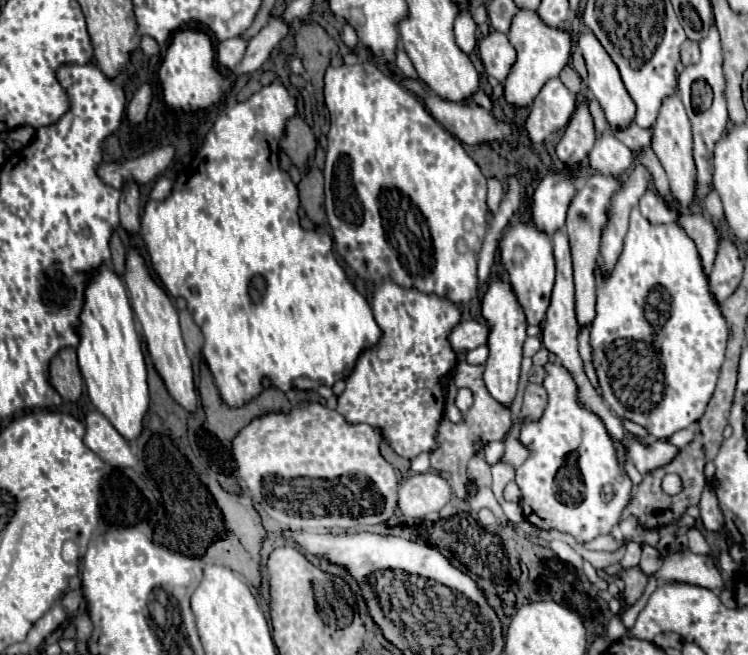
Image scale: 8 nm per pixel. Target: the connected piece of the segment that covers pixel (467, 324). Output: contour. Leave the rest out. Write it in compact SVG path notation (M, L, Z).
M463 320L449 332L449 346L457 350L459 358L459 352L469 352L481 344L487 344L487 334L489 328L485 324L479 324L475 320Z

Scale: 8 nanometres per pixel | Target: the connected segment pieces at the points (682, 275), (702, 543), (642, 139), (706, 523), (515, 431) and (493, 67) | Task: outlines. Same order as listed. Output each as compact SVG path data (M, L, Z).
M633 208L617 266L609 274L597 268L595 278L597 302L591 322L591 354L603 400L621 420L641 424L655 438L669 438L677 430L699 422L725 360L729 330L709 292L695 242L677 224L651 224L639 208Z
M689 528L687 530L687 538L689 538L689 550L691 552L695 552L695 554L711 554L711 550L709 550L709 544L707 544L707 540L703 538L703 534L701 534L701 530L699 528Z
M635 122L625 128L625 130L611 130L613 136L617 136L625 146L629 146L633 152L639 152L641 148L651 146L651 138L653 138L653 130L651 128L641 128Z
M707 486L703 490L701 502L699 502L699 512L701 512L701 526L709 532L717 532L723 528L723 514L719 510L719 502L715 496L715 490Z
M515 424L505 440L505 456L503 456L503 462L509 462L513 466L521 466L525 460L529 458L529 450L527 446L521 444L519 440L519 426Z
M491 32L479 42L479 56L483 60L485 72L499 82L503 82L517 58L515 48L509 44L507 36L501 32Z

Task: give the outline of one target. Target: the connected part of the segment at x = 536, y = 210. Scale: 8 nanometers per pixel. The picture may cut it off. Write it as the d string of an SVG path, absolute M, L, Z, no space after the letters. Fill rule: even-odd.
M557 172L545 176L531 196L531 220L537 230L553 236L565 226L565 212L575 194L571 172Z

